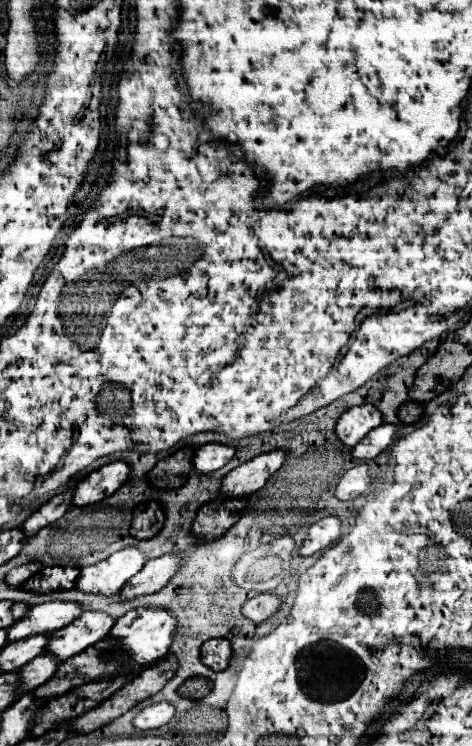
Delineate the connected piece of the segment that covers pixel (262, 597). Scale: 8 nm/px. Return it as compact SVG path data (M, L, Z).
M263 592L243 604L243 614L253 622L263 622L263 620L271 618L273 614L277 614L281 604L283 604L283 600L279 596Z

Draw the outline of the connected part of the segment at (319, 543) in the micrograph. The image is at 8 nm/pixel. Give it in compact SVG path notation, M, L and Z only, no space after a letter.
M337 516L321 518L319 522L315 522L309 528L307 540L303 542L303 548L299 552L301 552L301 556L311 556L311 554L331 546L339 536L341 536L341 520Z

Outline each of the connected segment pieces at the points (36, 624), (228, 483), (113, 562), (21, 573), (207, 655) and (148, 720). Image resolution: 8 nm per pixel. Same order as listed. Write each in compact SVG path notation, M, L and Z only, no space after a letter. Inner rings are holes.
M53 600L53 602L45 602L45 604L37 604L29 610L29 616L25 616L25 620L17 620L13 624L13 628L9 628L7 636L9 642L13 640L21 640L33 634L51 634L55 630L65 628L65 624L73 622L77 616L81 616L83 606L79 602L61 602L61 600Z
M271 450L265 454L259 454L257 458L247 460L239 468L231 470L221 484L221 496L223 498L241 498L241 496L251 496L257 490L261 490L267 480L283 466L287 460L287 450Z
M127 546L107 560L87 566L81 570L75 588L85 592L111 594L121 590L121 586L133 578L145 564L145 554L137 546Z
M29 562L29 564L25 564L25 566L19 566L19 568L15 568L15 570L9 572L7 584L9 584L9 586L21 586L29 576L37 574L41 568L43 568L41 562Z
M227 638L207 640L201 648L201 662L213 670L225 670L231 662L231 642Z
M159 702L147 706L135 720L133 726L139 730L151 730L151 728L161 728L169 724L169 720L175 716L175 706L171 702Z

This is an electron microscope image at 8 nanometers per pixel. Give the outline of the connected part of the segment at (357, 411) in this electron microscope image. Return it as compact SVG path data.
M363 404L357 408L349 408L347 412L341 414L339 422L337 422L337 436L339 440L353 448L355 444L359 444L373 428L379 428L383 424L383 416L381 412L377 412L377 408L373 408L373 404Z

